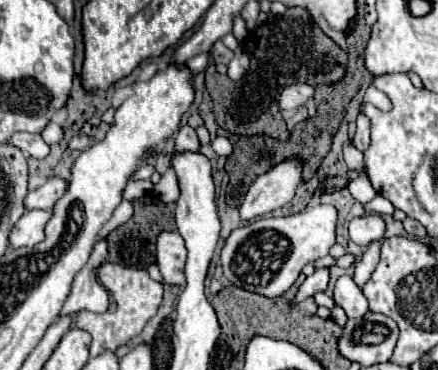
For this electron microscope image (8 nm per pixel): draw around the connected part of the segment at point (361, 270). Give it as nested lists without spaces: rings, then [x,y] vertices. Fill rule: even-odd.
[[[376,241],[376,243],[372,243],[370,247],[368,247],[368,251],[362,255],[362,261],[360,263],[356,263],[356,267],[354,267],[354,275],[352,275],[352,279],[354,279],[354,283],[362,289],[364,287],[364,283],[370,279],[370,275],[372,275],[372,271],[376,269],[376,263],[380,261],[380,243]]]

